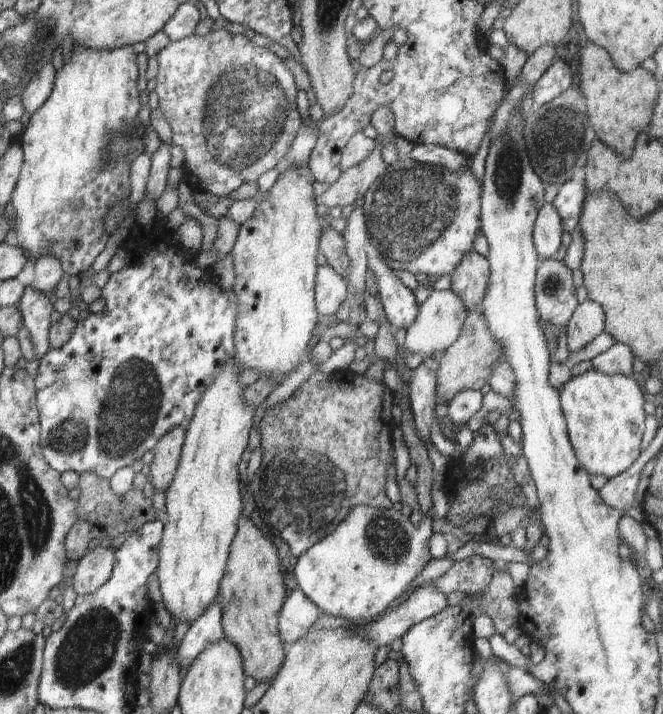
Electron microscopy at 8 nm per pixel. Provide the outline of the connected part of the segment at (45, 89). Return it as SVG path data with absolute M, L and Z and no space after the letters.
M52 62L44 64L38 75L33 77L26 91L21 95L24 111L34 115L52 93L55 84L55 69Z

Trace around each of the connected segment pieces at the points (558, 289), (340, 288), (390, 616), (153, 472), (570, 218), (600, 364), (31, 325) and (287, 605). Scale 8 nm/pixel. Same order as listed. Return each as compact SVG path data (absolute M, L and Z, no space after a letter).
M541 260L535 281L536 309L544 322L550 322L554 331L554 340L558 338L567 328L574 310L579 306L577 292L573 284L572 272L563 264L556 260Z
M329 265L318 266L315 280L315 305L318 316L334 315L349 294L347 282Z
M430 583L418 587L406 600L400 602L400 604L398 604L394 610L390 610L388 614L378 616L376 620L367 625L359 626L358 632L364 632L366 638L372 640L372 642L379 647L374 655L374 668L378 668L378 666L388 659L388 653L392 650L391 644L394 640L402 638L414 624L418 624L418 622L422 622L422 620L428 620L428 618L436 616L436 614L442 612L447 606L448 602L446 601L446 596L444 596L433 583Z
M176 426L176 428L170 428L153 448L154 458L146 468L146 473L155 488L155 492L164 494L168 486L172 484L182 454L184 439L184 428Z
M573 179L558 187L558 195L551 204L560 216L563 231L572 235L579 228L580 214L587 191L584 185Z
M614 344L607 352L596 356L592 362L592 369L604 375L633 375L633 353L626 344Z
M26 287L18 305L23 326L29 331L35 358L41 360L50 350L49 329L53 304L48 296Z
M299 588L287 595L279 616L279 636L284 647L306 636L321 615L322 610Z

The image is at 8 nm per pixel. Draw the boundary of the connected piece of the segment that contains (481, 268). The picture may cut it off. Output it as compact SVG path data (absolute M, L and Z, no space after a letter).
M472 248L451 274L451 290L462 300L468 311L480 310L489 278L487 258Z

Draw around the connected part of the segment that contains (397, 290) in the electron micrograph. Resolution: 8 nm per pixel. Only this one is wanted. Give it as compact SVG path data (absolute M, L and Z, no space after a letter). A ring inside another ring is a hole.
M369 238L364 241L364 250L367 254L367 268L376 276L377 294L388 322L394 328L408 330L420 310L413 291L406 287L390 266L380 258L380 253Z

